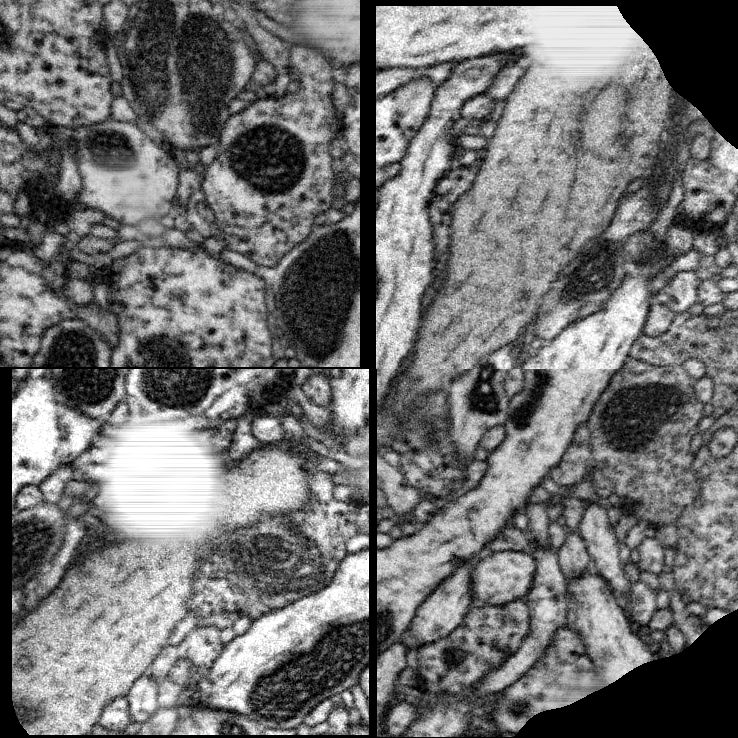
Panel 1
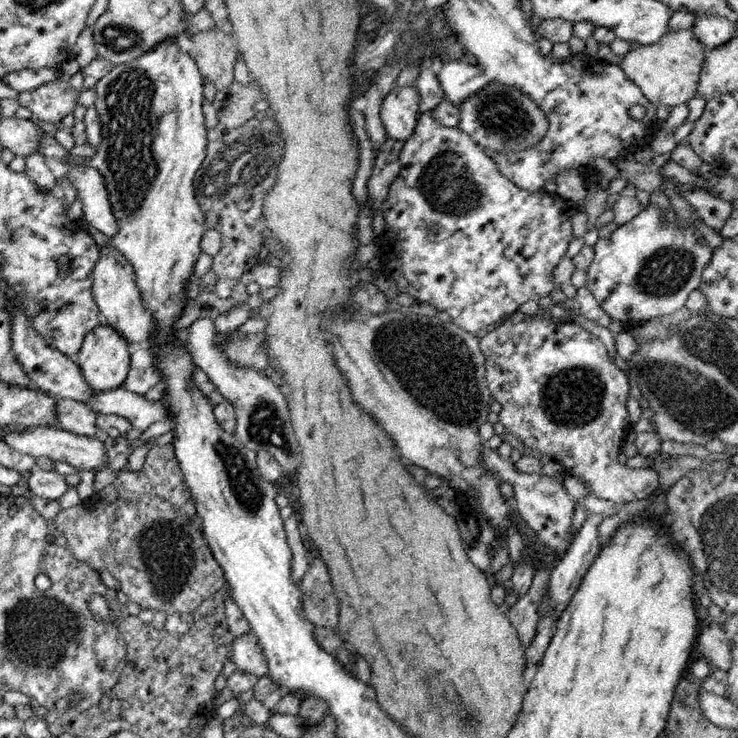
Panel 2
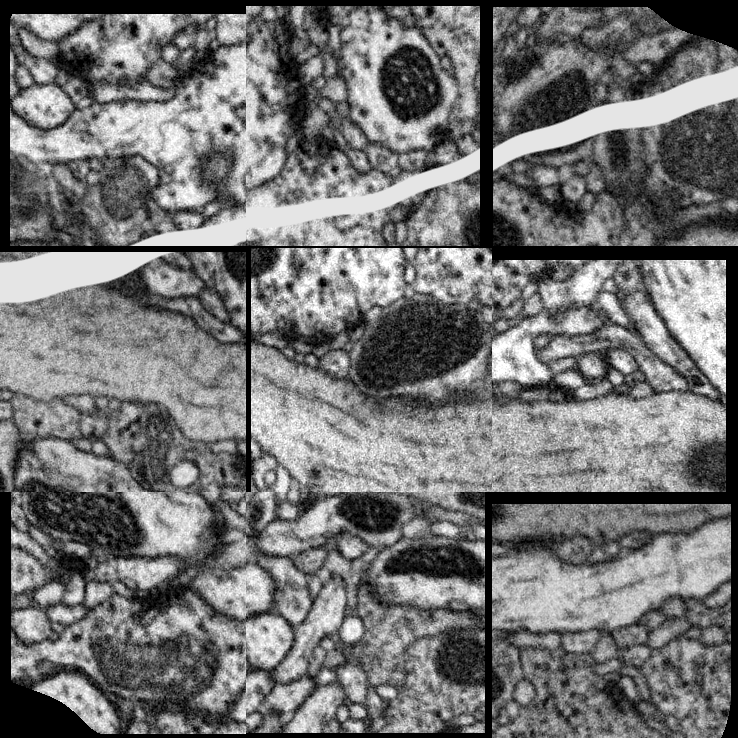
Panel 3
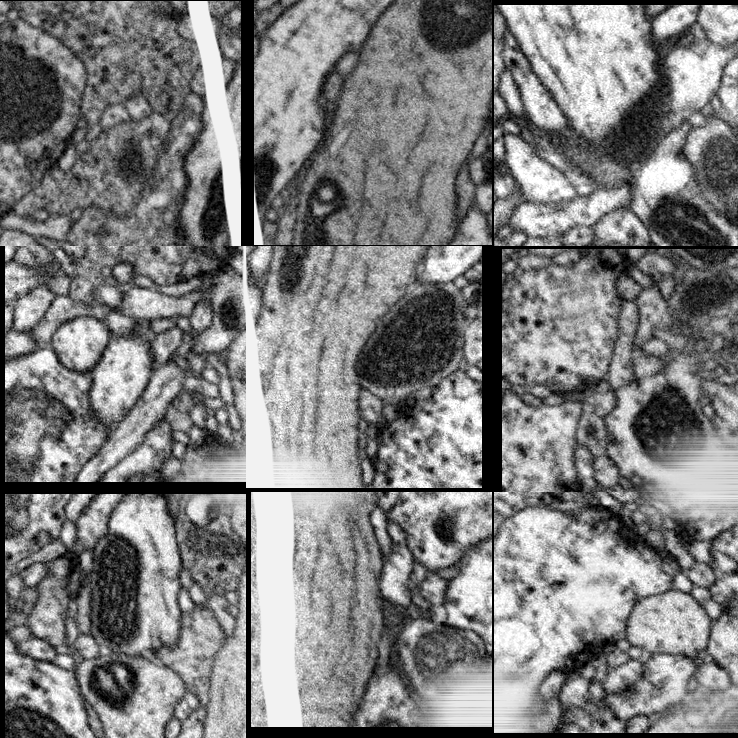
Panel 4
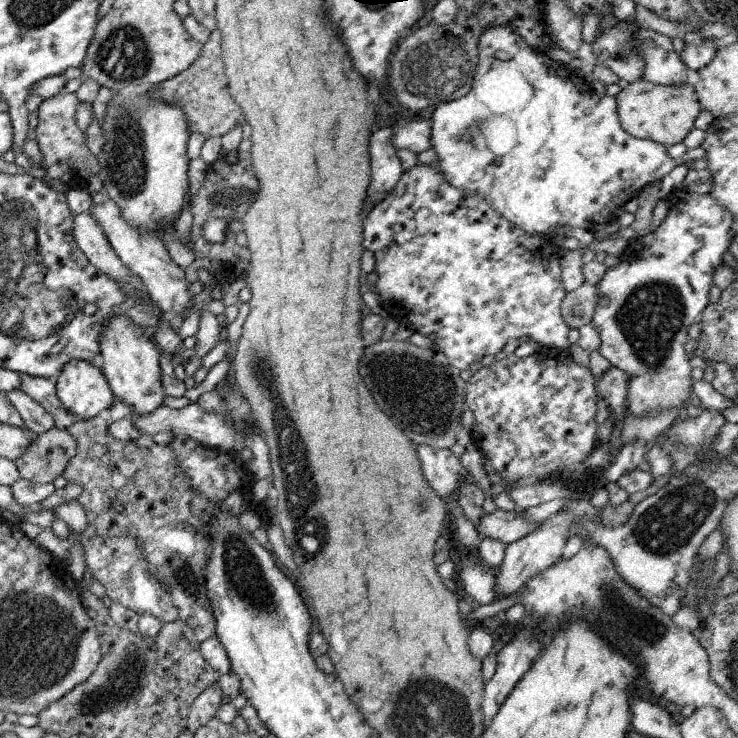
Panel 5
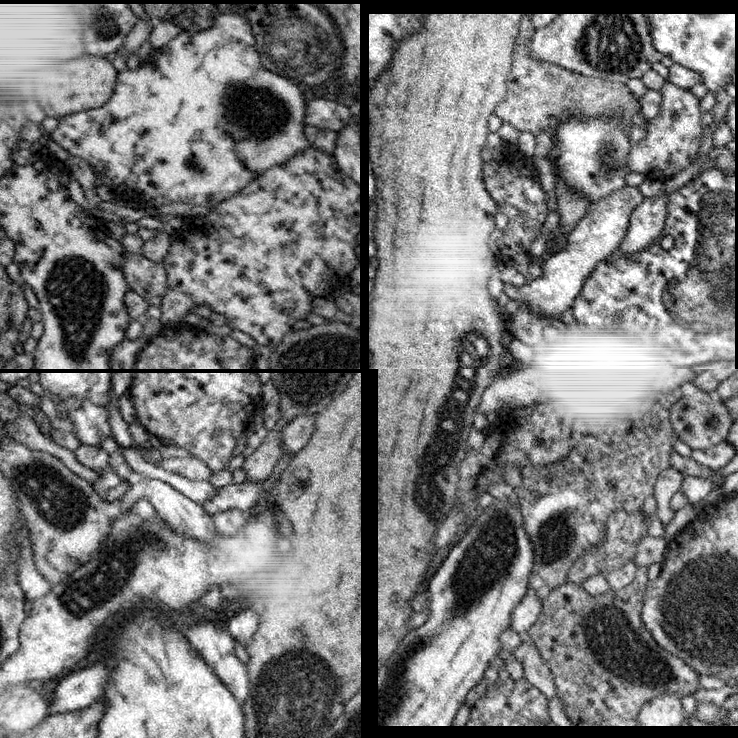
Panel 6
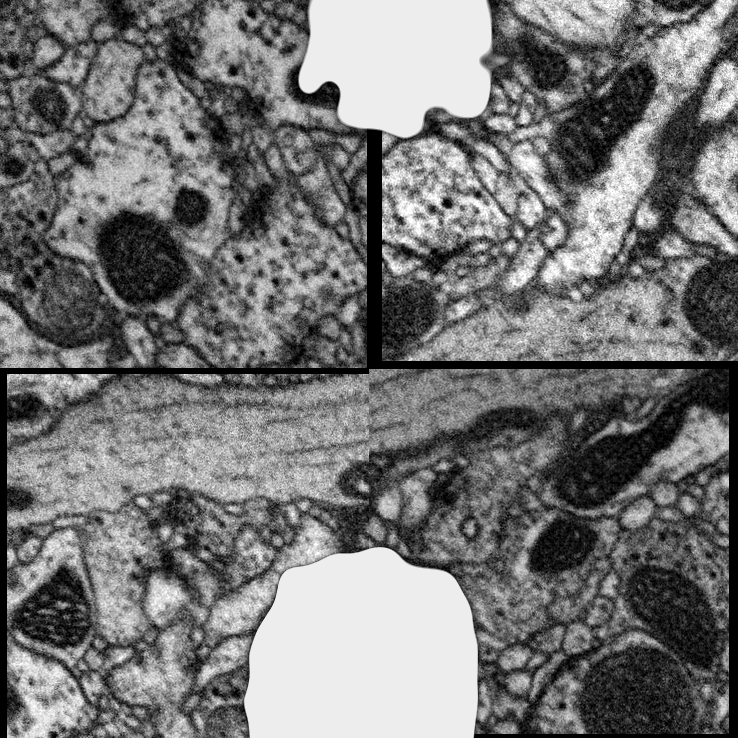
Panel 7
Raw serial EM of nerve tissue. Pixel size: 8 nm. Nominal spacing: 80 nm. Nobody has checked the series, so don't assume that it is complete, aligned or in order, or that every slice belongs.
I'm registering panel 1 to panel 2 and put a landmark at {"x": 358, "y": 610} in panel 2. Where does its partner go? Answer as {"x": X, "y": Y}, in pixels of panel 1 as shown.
{"x": 581, "y": 232}

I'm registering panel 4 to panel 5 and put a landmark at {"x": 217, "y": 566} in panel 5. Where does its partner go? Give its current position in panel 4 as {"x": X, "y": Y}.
{"x": 205, "y": 171}

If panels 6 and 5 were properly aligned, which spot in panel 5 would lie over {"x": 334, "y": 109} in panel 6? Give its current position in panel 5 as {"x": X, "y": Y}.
{"x": 397, "y": 133}

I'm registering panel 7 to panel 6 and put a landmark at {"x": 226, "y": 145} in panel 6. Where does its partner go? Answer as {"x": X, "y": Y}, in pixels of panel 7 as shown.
{"x": 168, "y": 231}

